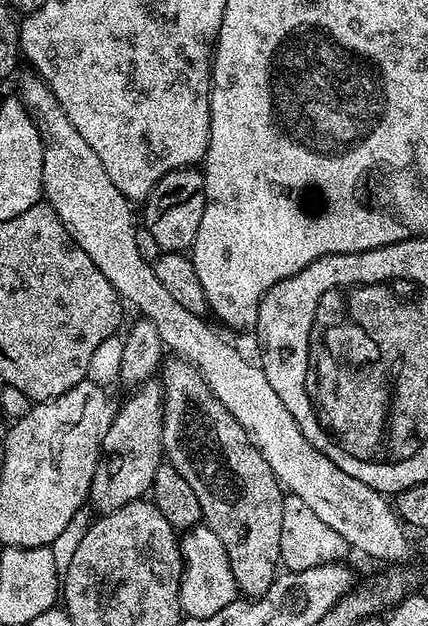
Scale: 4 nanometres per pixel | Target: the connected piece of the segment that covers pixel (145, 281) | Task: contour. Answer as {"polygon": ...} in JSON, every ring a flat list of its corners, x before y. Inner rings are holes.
{"polygon":[[27,74,19,76,21,79,18,98,22,101,22,105,26,105,26,113,30,113,30,117,42,137,42,145,44,146,44,156,42,157,43,198,48,206,54,209,54,213,58,213,62,225,68,230,73,241,84,250,86,257,90,257,90,261,94,261,94,265,98,265,98,269,102,269,102,277,106,277,106,281,110,281,110,285,114,285,121,300,125,304,133,303,140,310,139,314,151,321,158,329,158,337,164,343,165,348,175,356,194,364,196,370,200,372,200,376,206,381,206,385,214,393,214,397,218,397,218,401,222,401,222,405,226,405,226,409,230,409,230,413,234,413,234,421,238,421,238,425,242,425,242,429,246,429,246,433,258,449,258,453,262,453,262,457,266,457,266,465,270,465,274,477,285,492,302,497,302,501,306,501,306,505,310,505,312,512,321,521,326,521,326,525,330,525,330,529,334,529,334,533,338,533,338,537,342,537,348,542,348,546,353,552,361,551,362,554,369,555,372,559,385,559,388,565,399,564,396,563,399,559,404,559,411,553,412,543,408,540,407,533,409,534,409,532,400,516,396,514,393,504,380,492,370,489,370,485,358,481,358,477,350,477,350,473,342,473,342,469,338,469,338,465,334,465,334,461,330,461,330,457,326,457,321,451,314,449,314,445,310,445,310,441,306,441,302,429,298,429,298,421,294,421,294,417,290,417,290,409,286,409,286,405,282,405,282,400,278,398,278,393,274,393,274,385,270,385,263,366,256,364,255,367,246,356,240,355,238,348,231,347,207,323,207,318,204,315,190,313,190,309,178,305,178,301,174,301,174,297,170,297,170,293,166,293,166,288,162,285,162,281,158,281,152,264,144,260,142,253,138,253,138,249,134,245,134,233,138,226,138,219,137,216,136,219,132,216,133,204,120,192,118,185,114,185,114,181,110,181,110,173,106,173,106,169,102,169,102,161,98,161,94,149,90,149,90,145,86,145,86,140,78,133,78,129,74,129,70,117,66,117,66,109,62,109,62,105,58,105,58,97,54,97,50,85,46,85,44,78,38,74]]}

